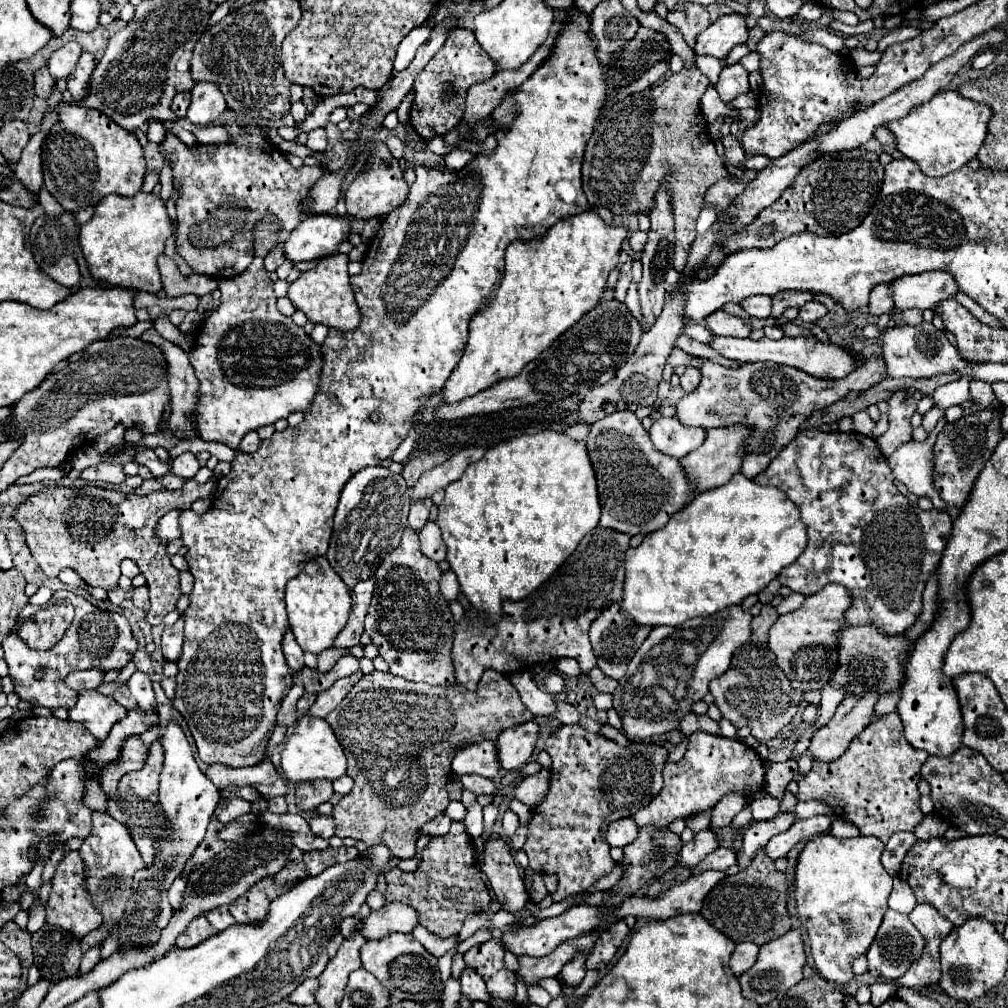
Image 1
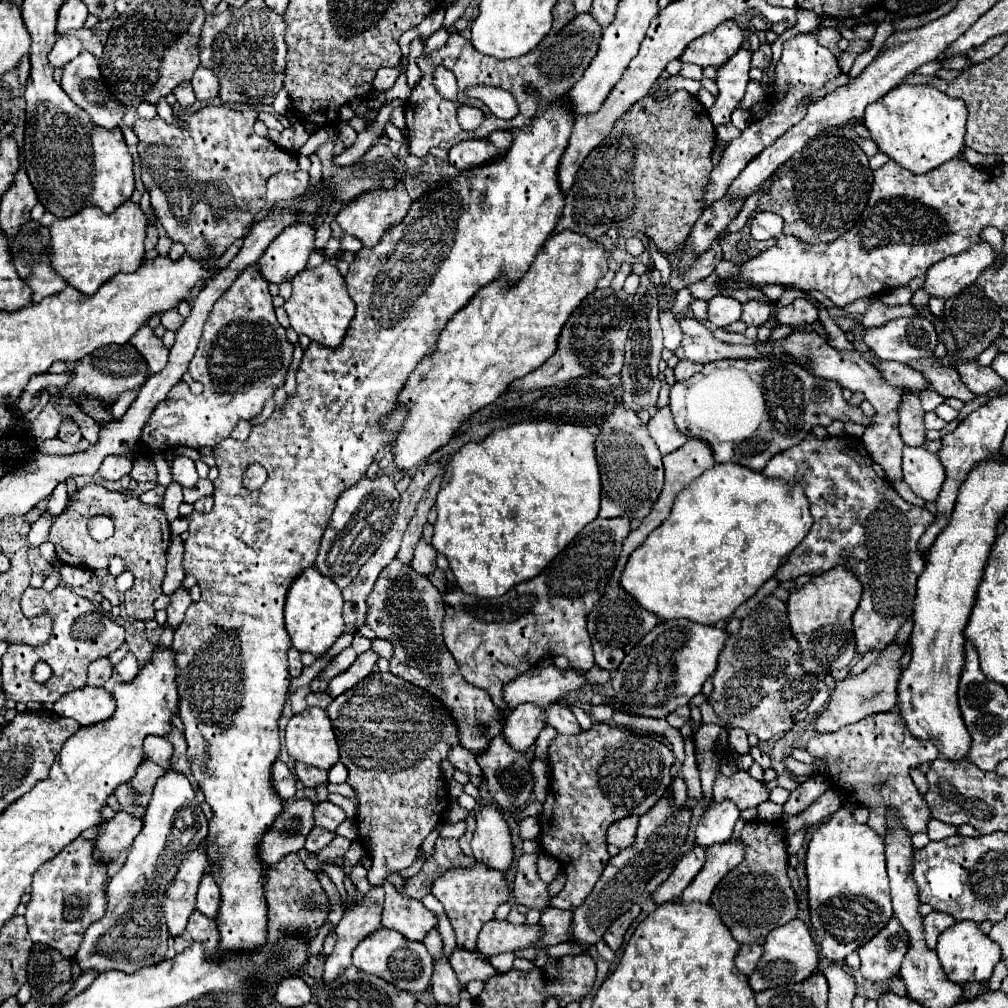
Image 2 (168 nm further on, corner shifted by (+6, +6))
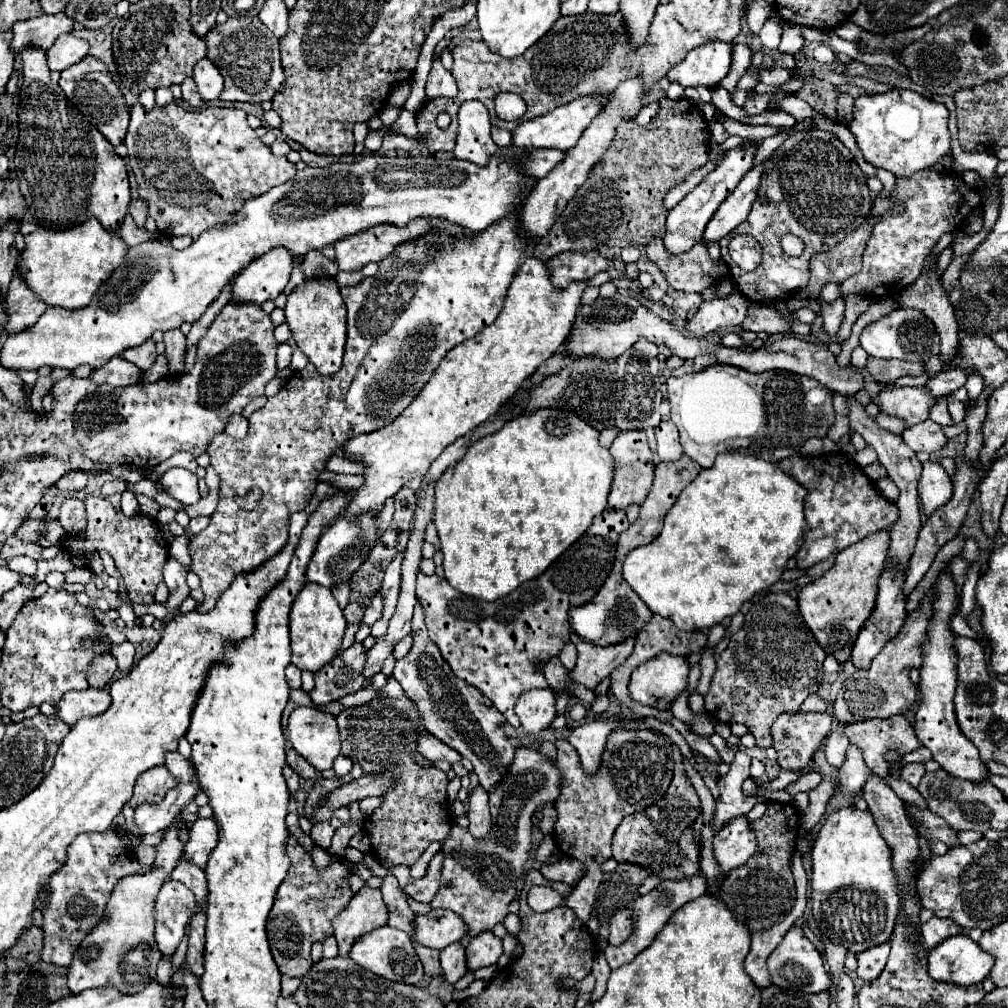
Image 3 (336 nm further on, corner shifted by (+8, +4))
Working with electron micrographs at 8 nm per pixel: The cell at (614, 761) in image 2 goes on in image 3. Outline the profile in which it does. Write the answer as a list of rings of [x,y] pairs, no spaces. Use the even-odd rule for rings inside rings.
[[[615,730],[615,734],[607,738],[603,762],[595,776],[583,772],[577,750],[567,740],[557,740],[555,744],[557,768],[563,774],[561,798],[555,802],[557,846],[563,854],[587,866],[585,876],[565,898],[565,906],[575,910],[581,922],[587,922],[603,880],[601,864],[611,858],[611,836],[625,816],[641,812],[663,798],[673,778],[673,744],[667,736],[651,730]]]

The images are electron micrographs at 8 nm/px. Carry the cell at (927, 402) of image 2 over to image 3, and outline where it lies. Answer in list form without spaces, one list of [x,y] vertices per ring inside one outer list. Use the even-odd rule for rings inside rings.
[[[939,398],[939,404],[935,404],[935,406],[931,408],[931,416],[929,416],[929,418],[931,418],[933,422],[941,424],[941,426],[951,426],[953,420],[951,420],[951,416],[949,416],[949,412],[947,412],[945,402],[947,402],[947,398]]]

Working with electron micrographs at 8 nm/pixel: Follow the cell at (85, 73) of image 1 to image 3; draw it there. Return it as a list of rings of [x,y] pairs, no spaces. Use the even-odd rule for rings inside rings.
[[[93,56],[83,58],[79,66],[71,66],[61,72],[59,86],[65,90],[67,98],[75,104],[75,108],[99,130],[103,136],[111,142],[111,146],[119,146],[125,140],[125,132],[129,126],[129,106],[119,90],[119,86],[113,82],[107,66]]]

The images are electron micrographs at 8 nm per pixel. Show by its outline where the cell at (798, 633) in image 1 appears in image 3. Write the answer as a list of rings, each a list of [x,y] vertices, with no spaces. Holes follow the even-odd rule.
[[[879,530],[861,542],[841,550],[835,564],[817,580],[799,590],[799,610],[811,632],[823,646],[825,654],[833,654],[841,664],[849,660],[863,622],[871,616],[877,600],[877,580],[885,568],[889,550],[889,532]]]

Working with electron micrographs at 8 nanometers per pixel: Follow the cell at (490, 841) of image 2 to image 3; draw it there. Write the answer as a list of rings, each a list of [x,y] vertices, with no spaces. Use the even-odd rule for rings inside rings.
[[[477,786],[469,792],[469,832],[477,838],[483,838],[489,834],[491,828],[491,816],[489,816],[489,794],[483,790],[483,786]]]

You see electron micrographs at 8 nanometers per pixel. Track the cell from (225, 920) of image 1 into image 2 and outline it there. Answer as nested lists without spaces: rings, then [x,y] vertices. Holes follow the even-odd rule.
[[[203,878],[199,884],[199,894],[197,894],[197,910],[203,912],[207,918],[215,920],[219,914],[219,906],[221,906],[219,886],[215,884],[213,878]]]

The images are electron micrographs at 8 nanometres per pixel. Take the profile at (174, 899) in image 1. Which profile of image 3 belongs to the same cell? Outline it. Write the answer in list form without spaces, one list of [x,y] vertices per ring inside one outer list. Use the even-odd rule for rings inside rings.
[[[162,958],[158,964],[156,979],[161,983],[165,984],[169,982],[172,977],[172,958]]]

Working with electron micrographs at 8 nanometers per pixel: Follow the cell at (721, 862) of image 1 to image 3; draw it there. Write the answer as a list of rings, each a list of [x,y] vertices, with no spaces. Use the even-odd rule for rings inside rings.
[[[695,876],[695,878],[689,878],[689,880],[679,880],[679,882],[673,882],[673,880],[663,880],[659,882],[649,894],[645,896],[639,896],[633,904],[633,934],[627,938],[627,942],[623,942],[621,946],[607,946],[603,950],[605,954],[605,960],[607,964],[611,966],[611,970],[623,966],[623,964],[629,964],[641,950],[645,950],[653,940],[655,936],[661,932],[661,928],[665,926],[665,922],[671,918],[671,914],[675,910],[679,910],[683,904],[691,902],[691,900],[697,900],[699,896],[703,896],[707,892],[707,884],[705,884],[705,876]]]

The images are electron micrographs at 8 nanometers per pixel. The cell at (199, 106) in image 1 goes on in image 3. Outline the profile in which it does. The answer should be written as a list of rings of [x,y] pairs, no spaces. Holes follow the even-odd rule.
[[[203,58],[197,62],[195,72],[193,72],[193,80],[195,80],[199,94],[205,102],[219,98],[219,94],[223,90],[223,76],[209,58]]]

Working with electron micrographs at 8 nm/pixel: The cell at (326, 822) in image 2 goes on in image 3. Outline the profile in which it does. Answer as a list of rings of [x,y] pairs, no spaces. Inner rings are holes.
[[[341,806],[341,808],[337,808],[337,810],[333,812],[329,824],[331,824],[333,828],[339,828],[339,826],[343,826],[343,824],[349,824],[349,820],[351,820],[349,808],[347,808],[347,806]]]

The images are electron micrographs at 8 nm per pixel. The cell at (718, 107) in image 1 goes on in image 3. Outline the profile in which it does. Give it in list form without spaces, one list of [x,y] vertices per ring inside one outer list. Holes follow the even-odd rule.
[[[651,102],[651,104],[643,106],[643,108],[639,110],[639,114],[635,116],[635,122],[637,122],[637,124],[641,124],[641,126],[645,126],[651,118],[655,118],[655,116],[657,116],[657,108],[659,108],[659,104],[657,104],[657,102]]]

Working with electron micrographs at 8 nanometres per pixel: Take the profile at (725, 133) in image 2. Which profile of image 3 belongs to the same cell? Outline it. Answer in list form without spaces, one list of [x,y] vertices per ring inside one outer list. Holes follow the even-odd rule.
[[[711,122],[709,124],[709,134],[711,134],[711,142],[717,142],[717,144],[723,144],[729,138],[727,130],[719,122]]]

